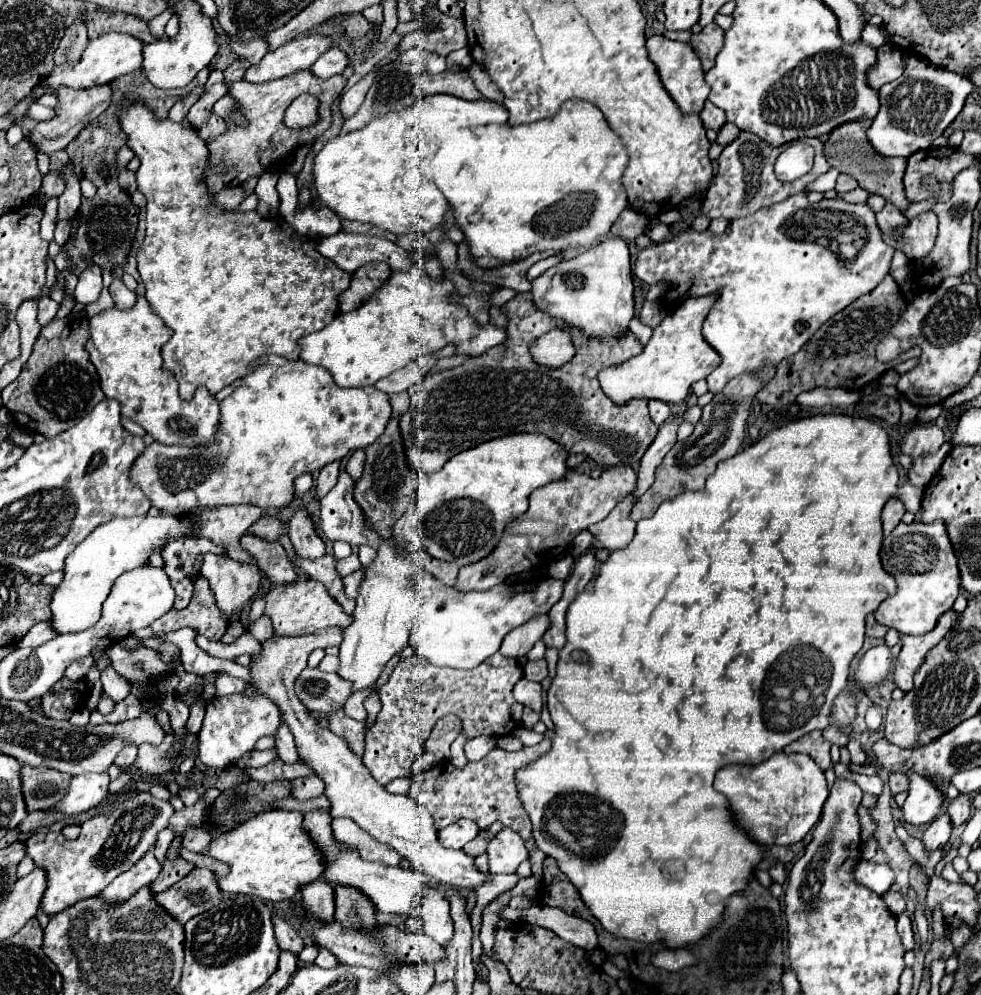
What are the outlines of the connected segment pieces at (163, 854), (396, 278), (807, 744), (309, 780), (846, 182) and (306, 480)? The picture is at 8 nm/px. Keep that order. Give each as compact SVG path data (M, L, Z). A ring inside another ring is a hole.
M165 829L165 831L161 831L161 833L159 833L157 843L155 843L155 857L157 857L157 859L167 861L167 851L169 851L169 847L171 847L171 841L173 841L173 839L175 839L175 835L173 835L173 831L171 831L171 829Z
M415 265L411 273L393 273L387 285L365 305L349 313L339 313L325 329L303 337L299 341L303 349L301 359L325 367L341 387L363 387L405 367L421 353L441 349L447 343L457 343L457 353L481 355L505 341L505 329L491 323L479 327L467 309L447 303L451 291L451 281L431 283L423 265Z
M803 735L791 743L793 753L807 753L811 759L815 759L815 763L823 771L833 765L831 757L829 757L829 747L831 747L831 743L823 741L821 735Z
M317 775L293 781L293 797L299 799L299 801L317 797L317 795L321 795L323 791L325 791L325 783L323 783Z
M841 173L836 182L835 190L837 192L849 192L858 187L857 181L850 175Z
M305 473L305 475L297 477L297 481L295 481L295 495L299 497L299 495L307 493L311 487L313 487L313 475L311 473Z

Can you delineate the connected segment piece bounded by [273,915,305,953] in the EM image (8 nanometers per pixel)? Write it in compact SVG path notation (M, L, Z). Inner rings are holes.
M273 917L273 925L275 925L275 939L279 943L281 949L287 949L287 951L293 951L293 953L299 953L305 945L303 945L303 939L297 931L295 925L291 925L289 921L281 919L281 917Z

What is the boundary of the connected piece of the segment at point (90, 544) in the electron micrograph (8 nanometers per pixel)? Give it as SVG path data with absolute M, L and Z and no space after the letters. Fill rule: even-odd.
M177 515L121 517L99 525L65 559L65 569L63 569L65 579L53 591L53 601L51 601L53 629L57 629L59 633L77 633L93 627L101 617L103 603L109 597L117 577L123 575L125 571L147 565L153 549L163 549L169 541L185 535L191 535L189 519Z

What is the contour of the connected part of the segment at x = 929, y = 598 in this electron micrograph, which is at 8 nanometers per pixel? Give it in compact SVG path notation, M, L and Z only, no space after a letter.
M899 523L889 537L883 539L881 563L897 579L897 595L885 599L875 611L877 623L893 627L903 635L923 635L933 629L937 619L949 611L959 597L961 575L945 523Z

